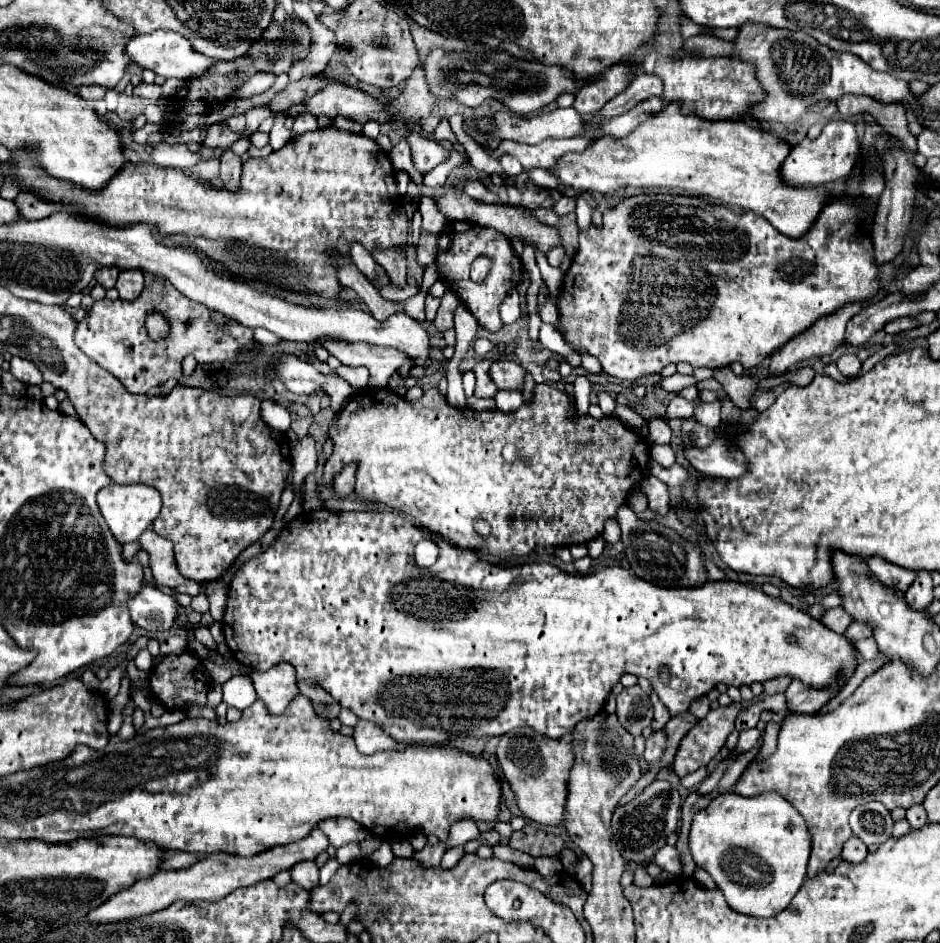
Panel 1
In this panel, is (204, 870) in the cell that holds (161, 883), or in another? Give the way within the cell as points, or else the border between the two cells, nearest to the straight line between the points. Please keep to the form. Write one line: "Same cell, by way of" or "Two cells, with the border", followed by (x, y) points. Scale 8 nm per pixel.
Same cell, by way of (182, 879)

